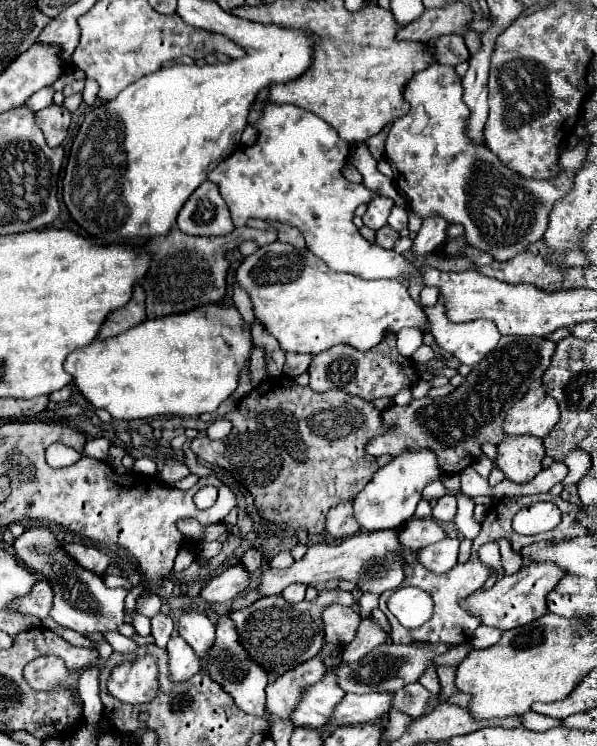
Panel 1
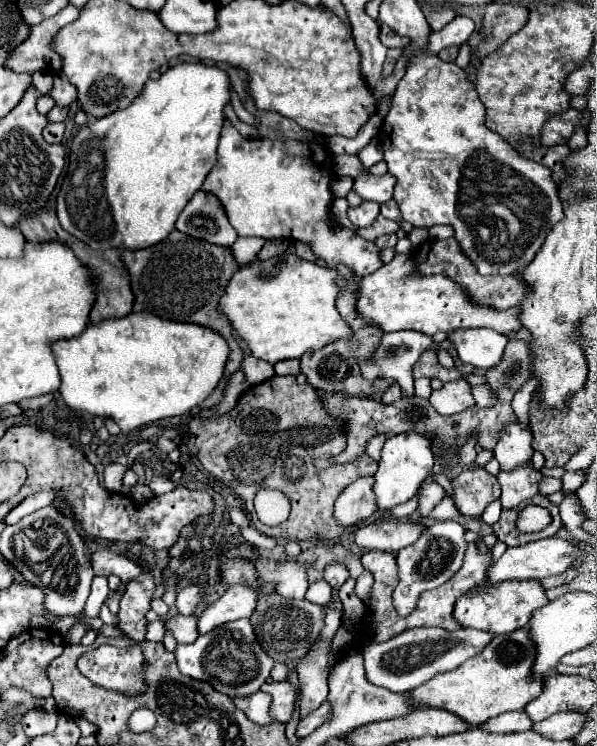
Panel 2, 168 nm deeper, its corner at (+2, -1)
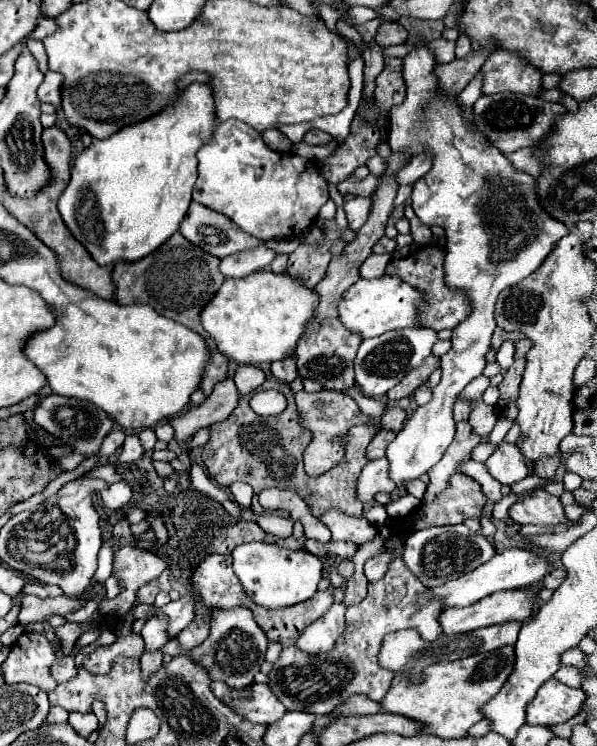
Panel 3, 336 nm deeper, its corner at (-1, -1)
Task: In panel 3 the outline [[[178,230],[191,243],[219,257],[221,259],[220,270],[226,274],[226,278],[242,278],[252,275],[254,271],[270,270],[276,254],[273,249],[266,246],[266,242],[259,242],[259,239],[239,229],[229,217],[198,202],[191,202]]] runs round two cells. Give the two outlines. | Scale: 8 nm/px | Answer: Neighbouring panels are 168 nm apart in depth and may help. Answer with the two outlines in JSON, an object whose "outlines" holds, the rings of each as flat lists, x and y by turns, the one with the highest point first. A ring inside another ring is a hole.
{"outlines":[[[191,202,178,230,191,243,221,260,260,243,259,239,239,229,229,217,198,202]],[[260,242,253,249,246,249,224,257,220,263,220,270,226,278,242,278,252,275,254,271,270,270,275,257,275,251]]]}

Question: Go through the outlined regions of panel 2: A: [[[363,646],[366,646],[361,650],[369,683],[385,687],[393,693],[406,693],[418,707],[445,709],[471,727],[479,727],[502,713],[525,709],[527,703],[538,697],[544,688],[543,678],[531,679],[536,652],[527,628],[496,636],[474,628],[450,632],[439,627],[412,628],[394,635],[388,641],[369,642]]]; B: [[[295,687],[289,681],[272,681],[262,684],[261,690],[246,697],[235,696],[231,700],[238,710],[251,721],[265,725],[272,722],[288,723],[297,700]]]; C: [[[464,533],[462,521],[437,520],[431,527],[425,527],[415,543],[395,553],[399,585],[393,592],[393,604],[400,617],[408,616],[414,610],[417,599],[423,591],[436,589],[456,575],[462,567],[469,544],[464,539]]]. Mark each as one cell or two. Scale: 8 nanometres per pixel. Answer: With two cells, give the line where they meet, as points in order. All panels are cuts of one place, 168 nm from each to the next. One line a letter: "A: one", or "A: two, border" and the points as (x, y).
A: two, border (494, 636), (478, 654), (470, 656), (457, 667), (437, 672), (407, 694)
B: two, border (261, 690), (271, 698), (268, 714), (273, 721)
C: one

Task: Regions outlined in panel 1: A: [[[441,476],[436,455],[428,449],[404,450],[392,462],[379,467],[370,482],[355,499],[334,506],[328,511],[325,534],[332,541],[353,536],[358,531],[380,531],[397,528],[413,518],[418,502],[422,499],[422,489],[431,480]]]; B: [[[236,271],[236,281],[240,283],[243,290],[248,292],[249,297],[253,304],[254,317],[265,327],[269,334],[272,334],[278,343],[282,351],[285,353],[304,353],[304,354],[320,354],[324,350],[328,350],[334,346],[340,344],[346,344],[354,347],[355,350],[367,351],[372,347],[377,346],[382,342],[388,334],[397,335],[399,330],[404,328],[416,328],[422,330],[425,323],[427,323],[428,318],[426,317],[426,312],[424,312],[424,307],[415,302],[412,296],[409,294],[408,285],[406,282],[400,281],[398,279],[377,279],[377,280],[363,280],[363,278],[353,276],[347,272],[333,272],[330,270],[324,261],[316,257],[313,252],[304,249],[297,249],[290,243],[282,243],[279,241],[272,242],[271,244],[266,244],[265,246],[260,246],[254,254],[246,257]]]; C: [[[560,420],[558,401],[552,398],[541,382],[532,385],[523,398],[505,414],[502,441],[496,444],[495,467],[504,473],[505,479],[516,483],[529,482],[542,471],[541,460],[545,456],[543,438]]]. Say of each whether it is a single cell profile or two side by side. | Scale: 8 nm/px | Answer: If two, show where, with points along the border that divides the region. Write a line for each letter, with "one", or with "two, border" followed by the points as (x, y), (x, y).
A: two, border (352, 500), (352, 516), (361, 530)
B: one
C: two, border (504, 436), (530, 433), (542, 438)

